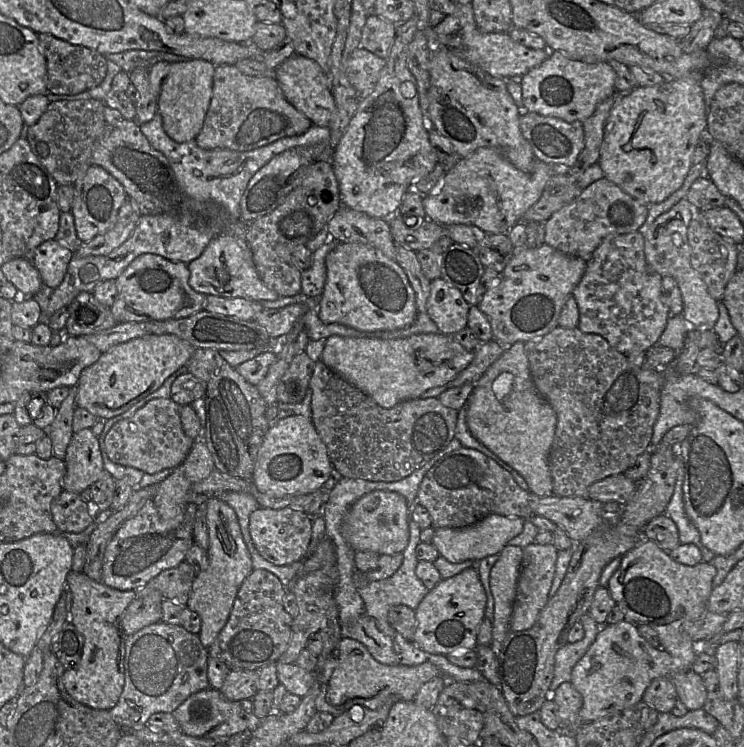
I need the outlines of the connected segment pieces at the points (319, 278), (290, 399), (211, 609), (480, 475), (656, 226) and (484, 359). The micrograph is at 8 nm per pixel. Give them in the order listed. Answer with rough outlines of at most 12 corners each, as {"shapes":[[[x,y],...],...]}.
{"shapes":[[[332,239],[312,253],[301,272],[301,293],[319,298],[326,281],[325,257]],[[296,355],[279,381],[277,402],[301,402],[314,362]],[[206,502],[208,567],[186,607],[208,649],[254,568],[233,508]],[[461,447],[424,475],[417,503],[435,528],[533,516],[532,493]],[[685,198],[648,227],[648,266],[673,277],[690,327],[713,329],[718,302],[692,267]],[[493,340],[474,349],[472,361],[448,383],[419,398],[437,398],[448,389],[475,383],[503,352]]]}

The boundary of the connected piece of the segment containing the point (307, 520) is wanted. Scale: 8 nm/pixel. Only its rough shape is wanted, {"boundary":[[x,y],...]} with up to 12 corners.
{"boundary":[[259,507],[249,532],[274,565],[303,561],[312,516],[289,507]]}

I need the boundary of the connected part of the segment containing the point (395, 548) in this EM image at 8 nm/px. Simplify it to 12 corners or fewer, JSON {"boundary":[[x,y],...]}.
{"boundary":[[375,490],[356,500],[341,533],[355,551],[402,553],[410,507]]}

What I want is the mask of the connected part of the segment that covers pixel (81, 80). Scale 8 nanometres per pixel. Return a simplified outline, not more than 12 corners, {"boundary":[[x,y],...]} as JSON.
{"boundary":[[38,33],[47,92],[78,94],[102,83],[107,58]]}

